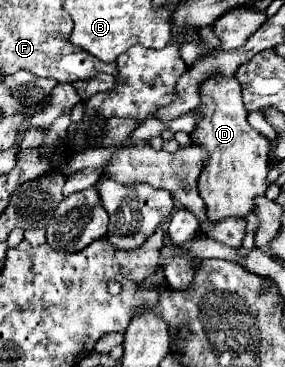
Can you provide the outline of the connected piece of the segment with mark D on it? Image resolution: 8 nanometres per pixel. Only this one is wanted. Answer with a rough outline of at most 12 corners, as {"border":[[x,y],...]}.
{"border":[[235,78],[201,86],[191,140],[209,150],[209,222],[265,196],[269,142],[247,122]]}

